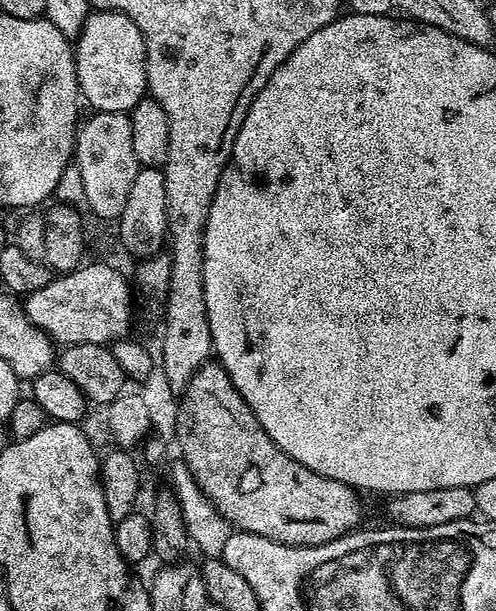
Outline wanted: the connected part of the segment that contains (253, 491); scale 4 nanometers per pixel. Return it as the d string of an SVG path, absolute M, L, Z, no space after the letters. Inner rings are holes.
M208 360L198 370L178 405L175 438L183 453L180 454L181 460L203 489L203 495L211 499L223 519L235 530L253 532L290 546L320 546L337 540L342 534L351 533L360 525L359 517L363 514L363 506L359 503L360 491L341 484L341 480L329 480L281 452L281 448L269 440L269 432L261 428L261 420L253 416L253 408L245 404L241 392L237 392L233 380L229 380L225 368L218 361Z

